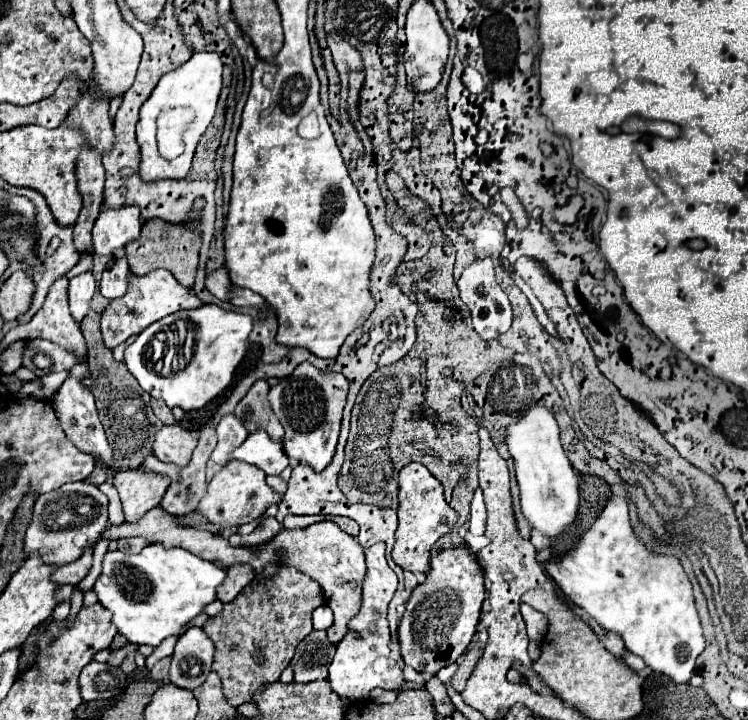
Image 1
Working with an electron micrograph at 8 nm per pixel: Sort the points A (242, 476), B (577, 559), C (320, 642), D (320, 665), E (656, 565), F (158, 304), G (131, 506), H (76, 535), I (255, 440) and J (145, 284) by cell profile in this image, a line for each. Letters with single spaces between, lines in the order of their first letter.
A
B E
C D
F J
G
H
I

